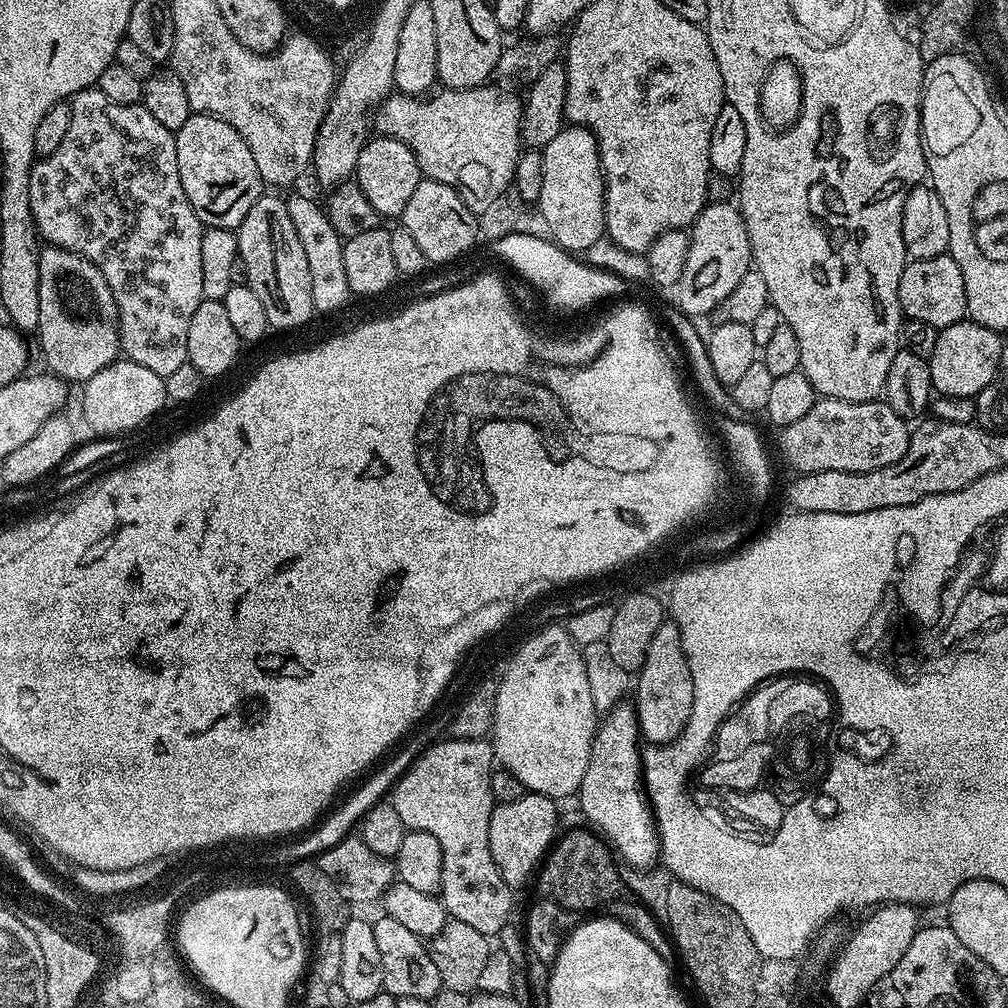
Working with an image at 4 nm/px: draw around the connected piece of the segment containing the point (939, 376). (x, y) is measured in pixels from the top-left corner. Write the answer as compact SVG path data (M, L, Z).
M963 319L954 326L939 329L932 355L927 357L933 389L941 396L971 396L975 398L1000 369L1000 355L1006 346L1001 333L973 320Z

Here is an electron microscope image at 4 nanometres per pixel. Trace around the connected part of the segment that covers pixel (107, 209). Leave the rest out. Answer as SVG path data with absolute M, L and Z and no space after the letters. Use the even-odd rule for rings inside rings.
M98 86L82 89L77 96L71 97L72 117L70 130L66 130L66 138L62 138L62 146L54 150L54 154L37 159L32 166L32 177L28 193L30 194L30 210L36 220L36 231L49 245L65 248L85 256L94 266L102 270L106 282L116 299L118 313L118 327L120 329L120 347L123 355L129 360L146 366L146 370L154 370L154 374L165 377L174 374L178 366L188 363L186 350L186 334L190 331L190 318L194 318L194 310L204 300L202 290L202 234L204 225L194 214L190 202L186 198L186 190L182 190L182 178L178 178L178 150L173 129L162 126L150 110L144 108L143 103L119 104L110 102L106 94Z

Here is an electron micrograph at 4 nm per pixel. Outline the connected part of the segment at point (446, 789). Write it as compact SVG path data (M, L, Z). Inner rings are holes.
M484 738L447 739L437 744L429 743L421 751L413 760L411 768L396 781L390 793L390 802L394 810L398 810L398 818L402 818L405 829L434 834L434 838L438 838L438 846L442 846L442 882L438 899L444 905L444 911L451 919L466 922L466 926L474 926L474 930L480 934L496 938L504 928L509 927L508 915L512 912L514 889L502 878L494 862L494 854L490 854L490 814L494 807L490 790L494 771L493 745L488 745L489 741Z

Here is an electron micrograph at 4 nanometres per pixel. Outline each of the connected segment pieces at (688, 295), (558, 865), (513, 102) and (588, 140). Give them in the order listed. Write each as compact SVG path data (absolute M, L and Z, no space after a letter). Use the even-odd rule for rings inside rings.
M735 203L705 204L696 221L690 225L686 266L674 292L675 307L691 318L699 318L707 312L715 313L720 303L730 298L730 290L734 290L734 286L742 282L742 278L752 267L752 247L739 207Z
M576 828L565 836L563 833L549 848L548 855L545 856L538 872L540 888L544 891L541 893L573 914L588 912L584 914L614 918L622 914L622 908L639 909L641 902L626 886L621 865L608 841L595 831L587 831Z
M485 82L479 88L454 88L440 90L437 96L393 94L380 103L374 113L374 128L381 136L393 136L414 154L421 173L427 179L450 186L466 202L472 212L482 214L493 201L513 187L516 163L522 151L520 119L524 105L521 97L504 88L491 88Z
M581 124L561 128L560 133L542 149L539 208L551 241L571 254L583 254L600 239L605 239L604 171L600 165L600 151L592 131Z

